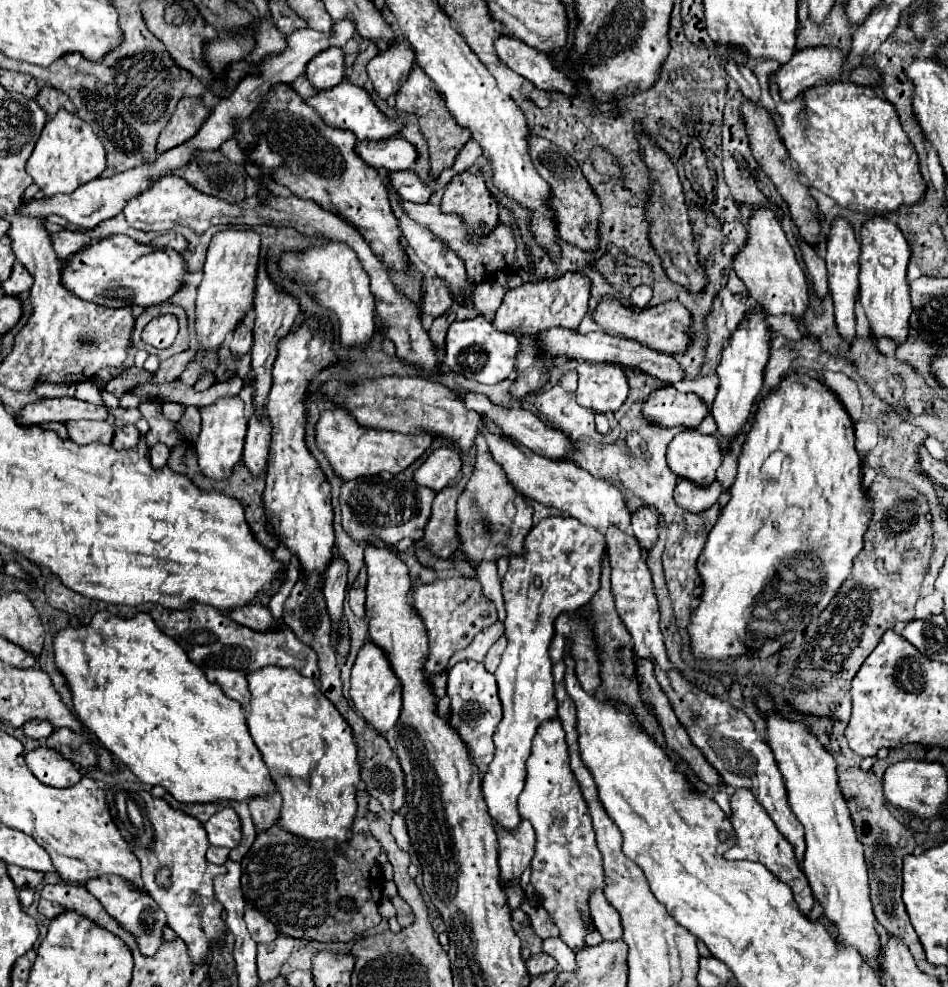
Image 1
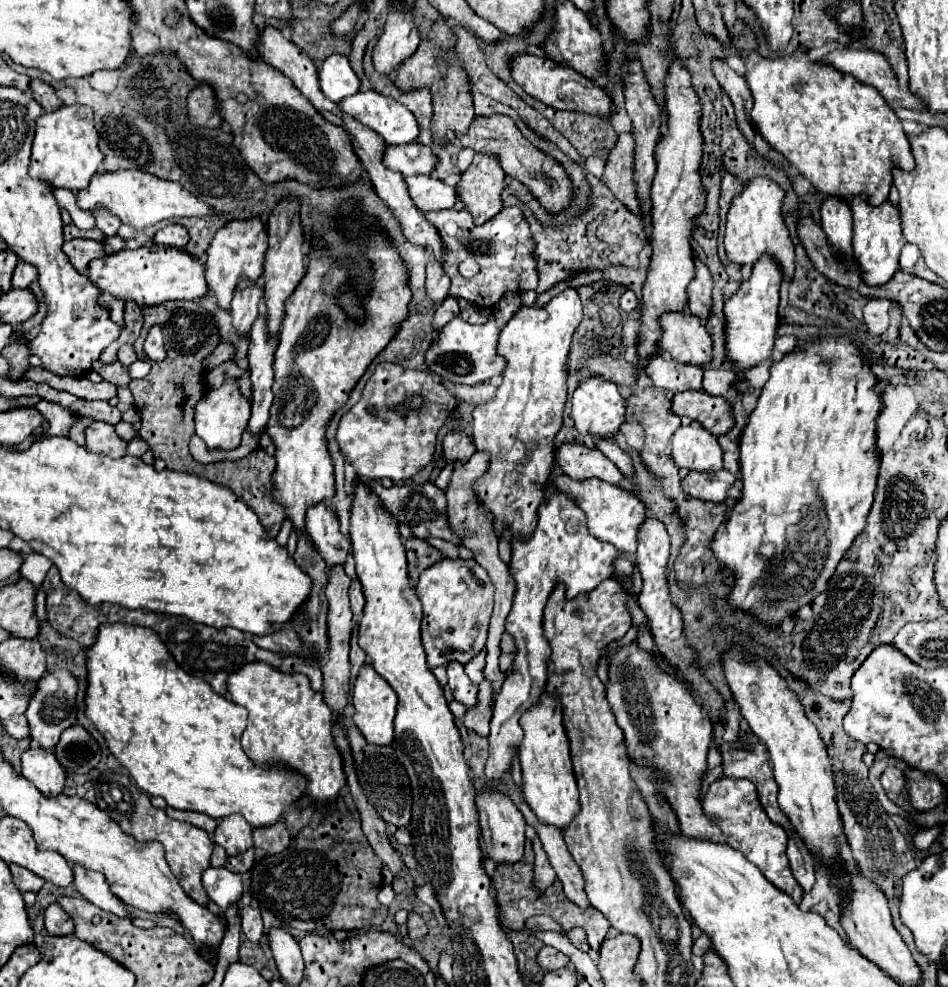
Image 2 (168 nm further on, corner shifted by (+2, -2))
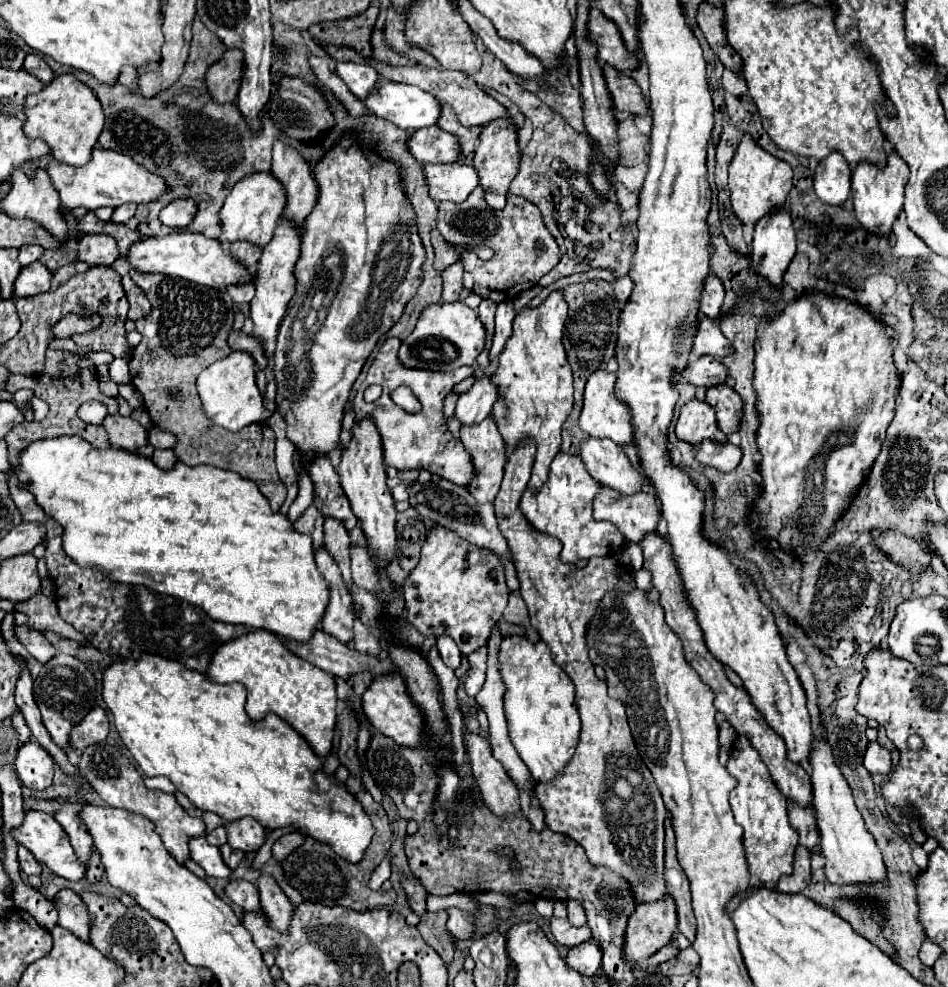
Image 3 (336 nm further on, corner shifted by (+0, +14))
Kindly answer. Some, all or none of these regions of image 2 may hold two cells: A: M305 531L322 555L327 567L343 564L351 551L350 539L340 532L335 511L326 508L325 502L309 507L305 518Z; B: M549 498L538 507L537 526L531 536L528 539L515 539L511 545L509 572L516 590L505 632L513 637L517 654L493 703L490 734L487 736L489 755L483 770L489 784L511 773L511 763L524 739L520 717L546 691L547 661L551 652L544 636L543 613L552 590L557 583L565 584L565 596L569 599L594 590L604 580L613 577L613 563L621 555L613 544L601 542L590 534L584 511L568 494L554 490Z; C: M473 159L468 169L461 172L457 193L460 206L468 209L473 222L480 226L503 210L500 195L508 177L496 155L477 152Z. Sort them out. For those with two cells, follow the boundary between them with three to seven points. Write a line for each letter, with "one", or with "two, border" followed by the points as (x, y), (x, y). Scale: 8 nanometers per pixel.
A: one
B: one
C: one

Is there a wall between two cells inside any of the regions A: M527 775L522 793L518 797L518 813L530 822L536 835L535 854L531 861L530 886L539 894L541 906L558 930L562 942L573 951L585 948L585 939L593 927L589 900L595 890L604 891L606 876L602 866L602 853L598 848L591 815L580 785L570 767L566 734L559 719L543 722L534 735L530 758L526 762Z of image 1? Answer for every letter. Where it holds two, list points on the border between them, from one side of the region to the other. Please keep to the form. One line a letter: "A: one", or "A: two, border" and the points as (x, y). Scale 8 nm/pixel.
A: one

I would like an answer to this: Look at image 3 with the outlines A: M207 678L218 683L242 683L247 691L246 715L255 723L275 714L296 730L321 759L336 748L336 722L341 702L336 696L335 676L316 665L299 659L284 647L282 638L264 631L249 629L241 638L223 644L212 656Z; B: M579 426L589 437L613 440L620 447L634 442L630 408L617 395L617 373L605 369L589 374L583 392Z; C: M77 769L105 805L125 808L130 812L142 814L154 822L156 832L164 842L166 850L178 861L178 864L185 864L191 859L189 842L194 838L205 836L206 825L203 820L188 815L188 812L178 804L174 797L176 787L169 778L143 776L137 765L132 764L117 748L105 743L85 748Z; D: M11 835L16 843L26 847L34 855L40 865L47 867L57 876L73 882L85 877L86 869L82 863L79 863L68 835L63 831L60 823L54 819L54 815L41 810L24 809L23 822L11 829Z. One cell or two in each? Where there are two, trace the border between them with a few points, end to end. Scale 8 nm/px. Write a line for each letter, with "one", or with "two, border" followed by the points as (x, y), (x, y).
A: one
B: one
C: two, border (143, 776), (141, 778), (147, 787), (173, 794)
D: one

